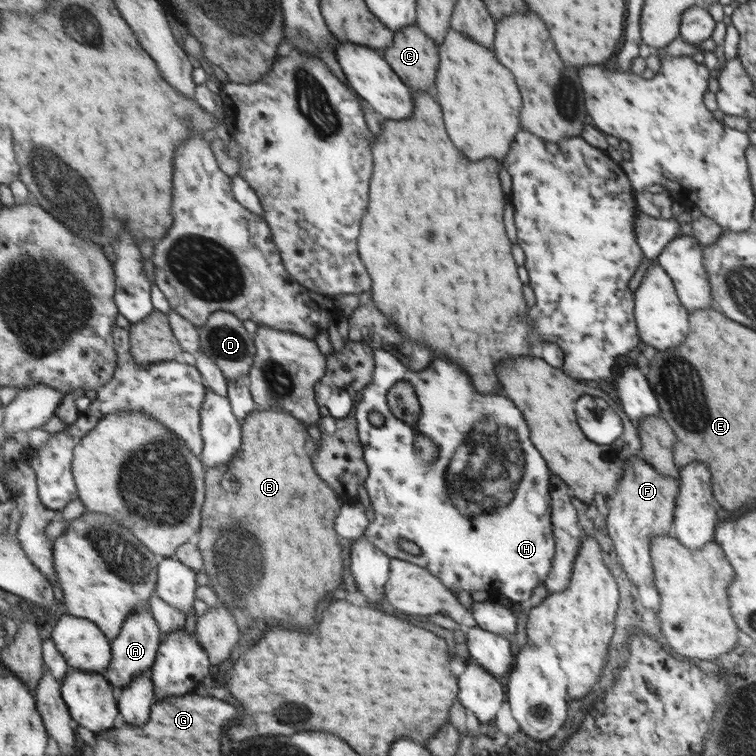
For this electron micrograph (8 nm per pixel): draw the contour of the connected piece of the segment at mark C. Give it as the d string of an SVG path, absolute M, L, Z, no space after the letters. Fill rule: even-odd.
M415 25L404 26L395 33L392 44L380 52L385 63L411 91L427 92L438 67L433 39Z

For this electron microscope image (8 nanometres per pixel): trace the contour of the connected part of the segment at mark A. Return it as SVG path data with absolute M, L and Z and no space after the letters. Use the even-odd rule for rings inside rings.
M151 604L141 607L132 616L129 616L128 620L124 622L120 637L112 642L112 664L108 666L108 670L105 672L115 689L122 692L124 687L133 684L137 678L151 672L152 666L156 664L156 654L160 652L163 637L163 632L153 614Z

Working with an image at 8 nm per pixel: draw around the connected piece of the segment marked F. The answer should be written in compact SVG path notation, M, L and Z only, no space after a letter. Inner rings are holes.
M640 455L625 460L623 476L625 476L625 482L621 482L621 490L605 498L608 508L608 513L603 518L606 533L611 539L626 577L635 586L638 584L653 586L648 549L650 538L657 535L671 535L678 480L662 475L650 463L646 463Z

